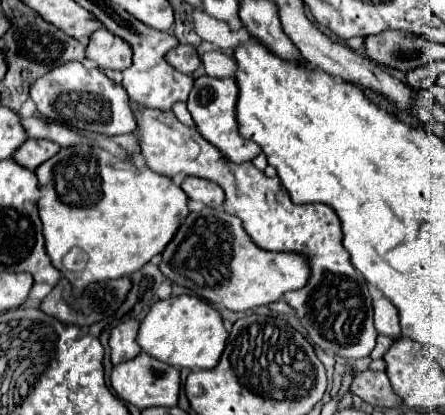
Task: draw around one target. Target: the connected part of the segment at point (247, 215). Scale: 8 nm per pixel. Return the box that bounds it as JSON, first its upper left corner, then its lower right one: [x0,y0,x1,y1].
[135,109,377,359]

